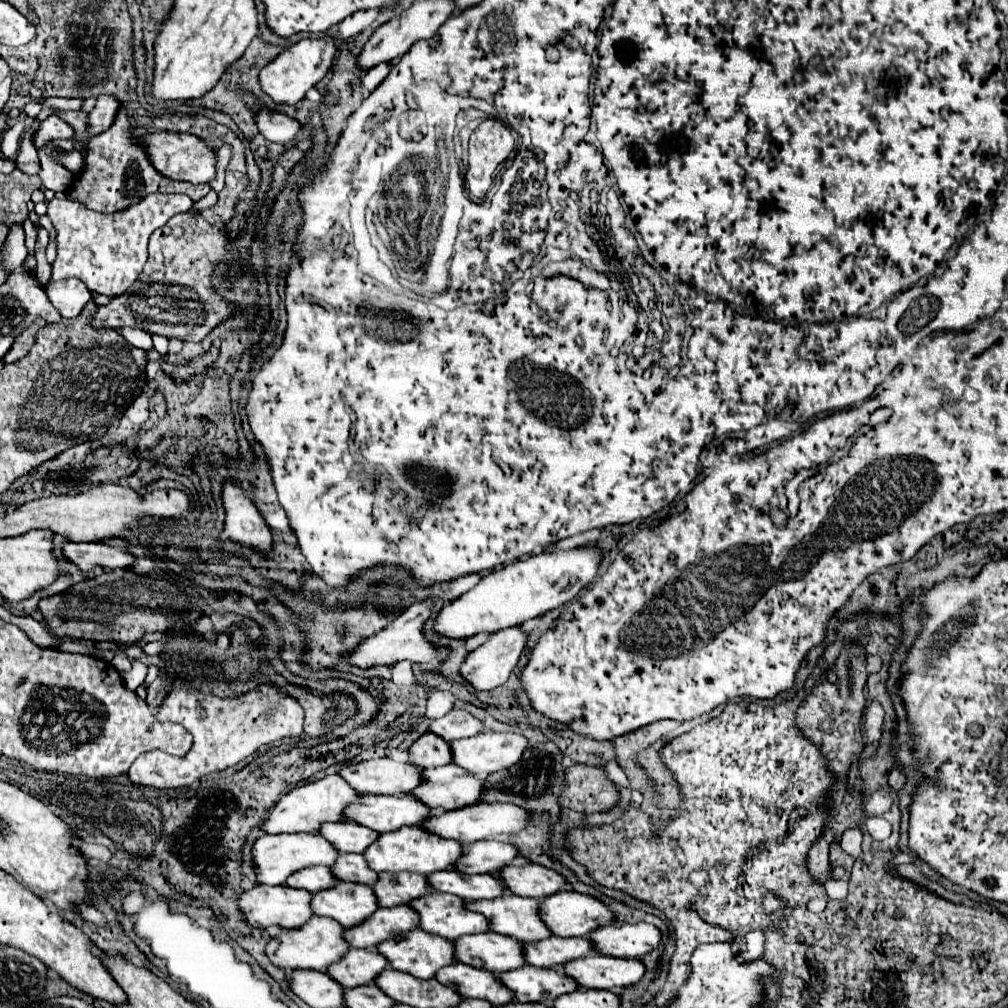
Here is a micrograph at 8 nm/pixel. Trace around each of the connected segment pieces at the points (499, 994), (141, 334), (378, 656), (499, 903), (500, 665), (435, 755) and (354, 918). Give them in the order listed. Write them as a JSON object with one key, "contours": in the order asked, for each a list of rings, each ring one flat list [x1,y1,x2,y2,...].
{"contours":[[[460,962,438,970,436,980,446,986,452,986,464,998,482,998,492,1002,494,1006,504,1006,506,1002,514,1000,514,992,506,990,506,986,498,982,498,976,494,972,476,970,474,966,466,966]],[[120,328,120,332,122,332,122,336,132,344,132,346,136,346,136,348,142,348,142,350,150,350,150,346,152,346,152,342,150,342,150,334,148,332,144,332,142,328]],[[434,596,412,604,390,626,386,626,382,632,370,636,366,642,356,646,350,652,350,664,358,666,358,668,370,668,370,666,378,666,378,664,396,664,400,660,410,660,410,662,420,662,420,664,424,664,424,662,436,664,436,662,442,662,444,658,448,658,452,652,450,646,438,646,438,644,430,642,424,634,424,624,428,622,434,604,436,604]],[[504,894,494,900,466,902,466,908,484,914,492,932,512,936,520,942,536,942,552,936,546,922,538,918,538,900,534,898]],[[510,626,506,630,500,630,492,634,492,638,486,644,468,654,460,672,476,690,492,690,496,686,502,686,514,672,526,644,528,644,528,634,522,630,522,626]],[[424,734,412,748,410,748,410,762,422,768,430,766,446,766,452,764,454,758,450,754,450,744,442,742,438,734]],[[342,882,314,894,312,910,316,916,328,916,344,928,352,928,378,910,378,898,374,898,374,890,366,884]]]}

